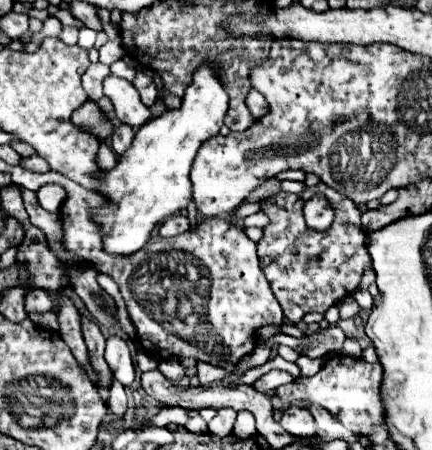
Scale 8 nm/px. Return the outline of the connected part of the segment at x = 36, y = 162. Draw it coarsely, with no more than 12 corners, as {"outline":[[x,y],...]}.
{"outline":[[40,156],[22,158],[20,166],[32,172],[48,172]]}

